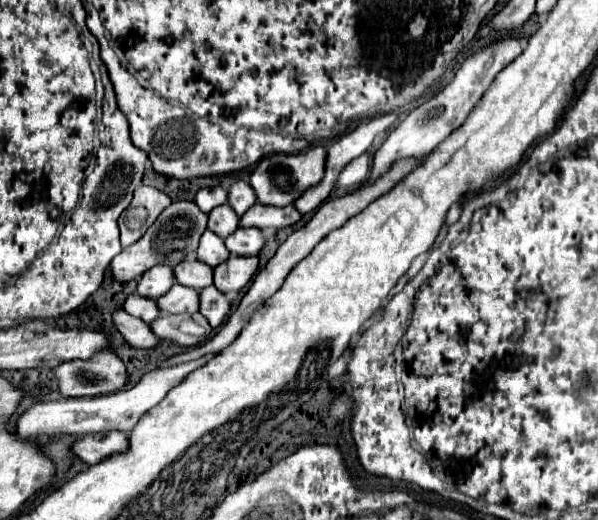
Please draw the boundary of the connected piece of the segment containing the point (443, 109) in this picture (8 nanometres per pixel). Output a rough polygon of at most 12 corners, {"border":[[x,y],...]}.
{"border":[[505,39],[465,59],[373,157],[365,183],[429,155],[521,51]]}

